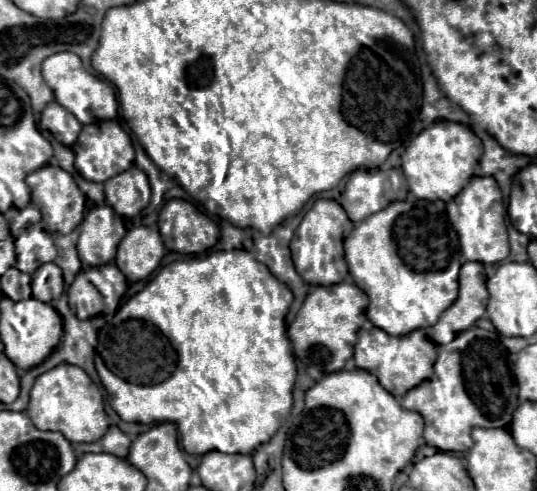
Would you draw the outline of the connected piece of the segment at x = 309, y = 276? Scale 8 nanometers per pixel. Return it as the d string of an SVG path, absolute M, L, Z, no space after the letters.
M315 200L313 208L303 216L295 236L291 240L291 254L299 276L307 284L339 284L347 278L347 262L343 258L343 240L351 232L353 224L345 210L335 200Z

